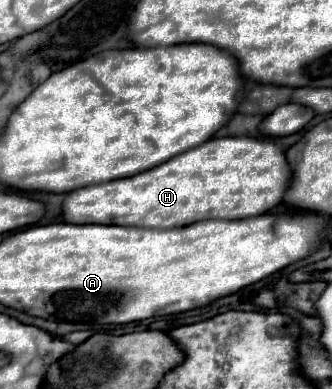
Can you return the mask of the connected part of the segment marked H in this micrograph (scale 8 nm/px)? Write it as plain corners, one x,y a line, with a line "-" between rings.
220,137
188,149
134,177
76,189
64,197
66,223
106,223
146,229
186,227
204,219
246,219
276,207
288,187
290,169
280,145
266,139

